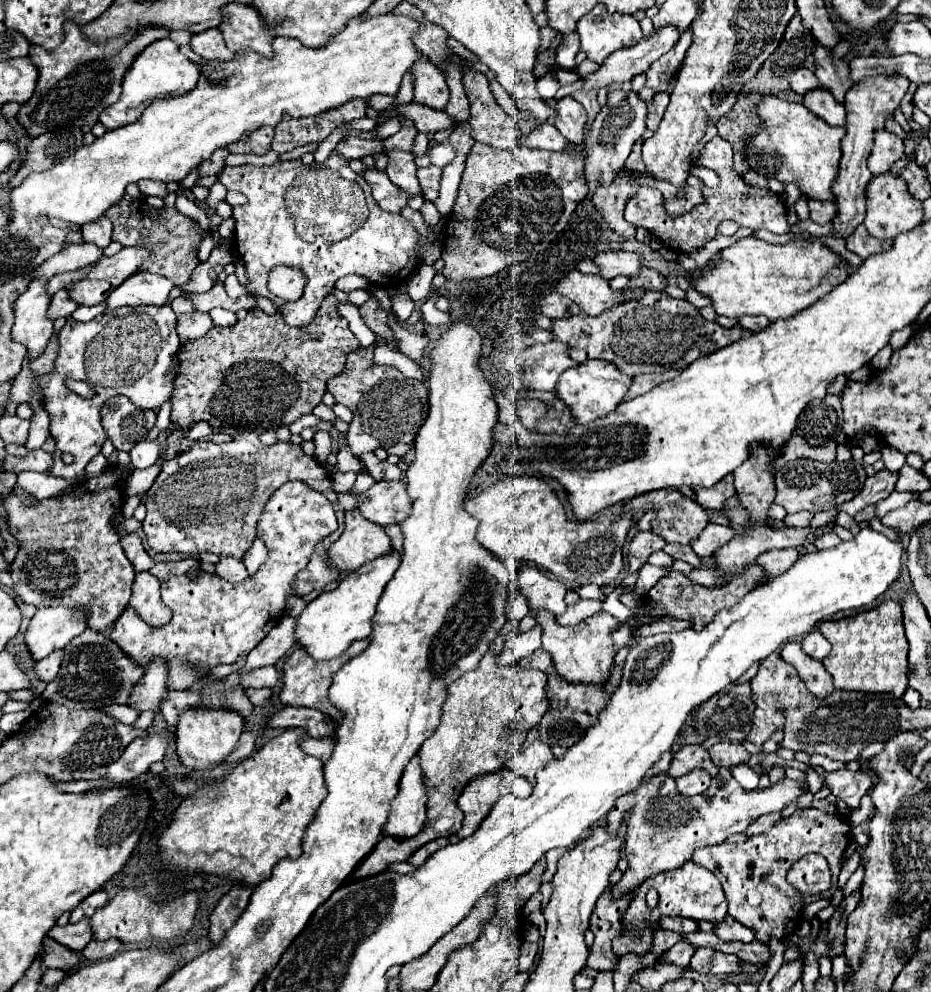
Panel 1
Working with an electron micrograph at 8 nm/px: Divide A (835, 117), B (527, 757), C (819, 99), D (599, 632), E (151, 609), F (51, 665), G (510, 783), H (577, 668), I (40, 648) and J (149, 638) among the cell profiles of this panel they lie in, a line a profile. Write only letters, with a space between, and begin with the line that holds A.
A C
B
D H
E
F
G
I
J

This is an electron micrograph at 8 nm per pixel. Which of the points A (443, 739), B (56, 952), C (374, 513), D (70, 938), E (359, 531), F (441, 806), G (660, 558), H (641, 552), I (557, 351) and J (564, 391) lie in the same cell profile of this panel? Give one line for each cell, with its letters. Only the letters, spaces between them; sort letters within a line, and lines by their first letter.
A F
B
C
D
E
G
H
I
J

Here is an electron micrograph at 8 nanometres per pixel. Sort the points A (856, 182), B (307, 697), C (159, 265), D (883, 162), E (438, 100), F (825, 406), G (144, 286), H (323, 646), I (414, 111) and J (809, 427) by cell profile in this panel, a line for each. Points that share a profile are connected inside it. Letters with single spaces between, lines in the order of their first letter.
A
B
C
D
E
F J
G
H
I

